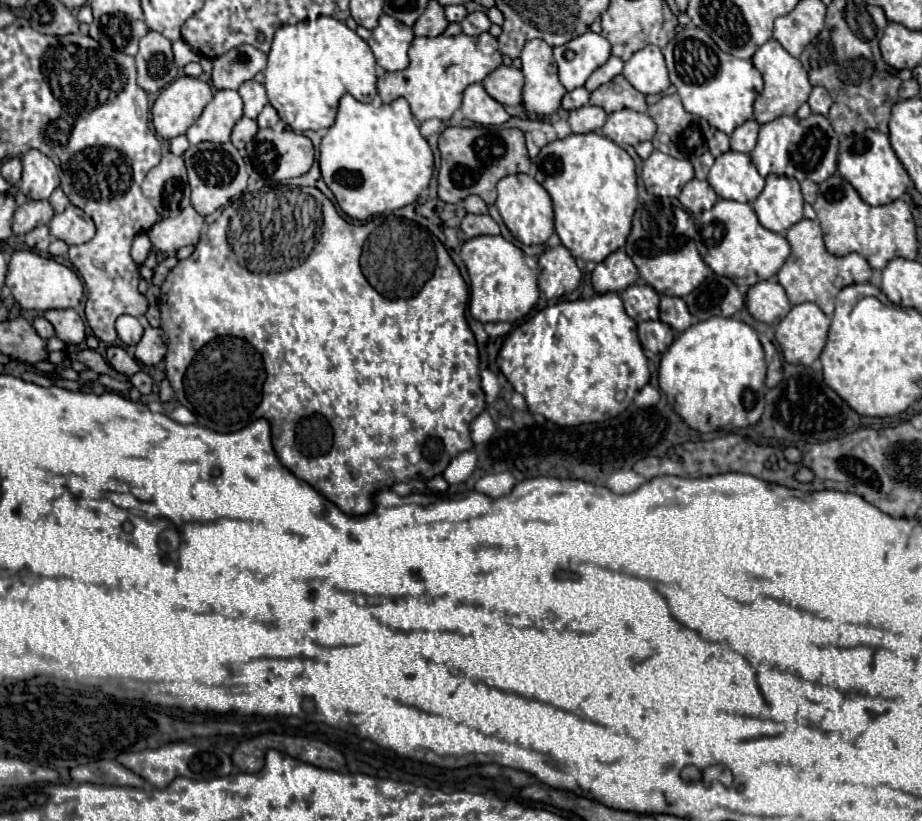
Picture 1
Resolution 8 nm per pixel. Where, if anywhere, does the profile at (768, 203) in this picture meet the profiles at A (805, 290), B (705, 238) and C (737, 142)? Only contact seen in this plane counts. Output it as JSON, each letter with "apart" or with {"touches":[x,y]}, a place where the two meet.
{"A":{"touches":[793,225]},"B":{"touches":[763,225]},"C":"apart"}

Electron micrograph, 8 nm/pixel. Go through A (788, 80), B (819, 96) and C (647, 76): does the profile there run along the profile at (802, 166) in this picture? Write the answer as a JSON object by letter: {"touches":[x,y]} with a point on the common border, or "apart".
{"A":{"touches":[778,117]},"B":{"touches":[819,114]},"C":"apart"}

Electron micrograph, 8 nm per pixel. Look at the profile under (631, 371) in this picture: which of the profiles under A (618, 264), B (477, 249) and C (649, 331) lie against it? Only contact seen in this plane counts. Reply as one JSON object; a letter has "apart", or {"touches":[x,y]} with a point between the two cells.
{"A":{"touches":[606,292]},"B":{"touches":[523,319]},"C":{"touches":[639,339]}}

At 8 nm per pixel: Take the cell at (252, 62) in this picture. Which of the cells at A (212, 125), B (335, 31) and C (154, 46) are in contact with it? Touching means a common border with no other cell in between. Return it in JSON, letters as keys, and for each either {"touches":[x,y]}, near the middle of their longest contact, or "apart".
{"A":{"touches":[227,88]},"B":{"touches":[266,62]},"C":"apart"}

